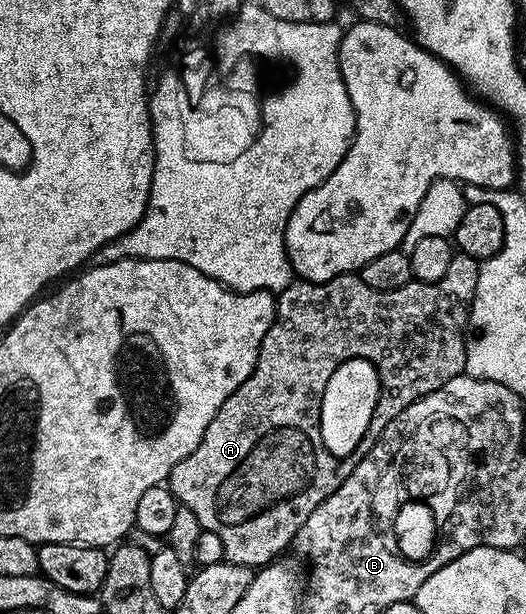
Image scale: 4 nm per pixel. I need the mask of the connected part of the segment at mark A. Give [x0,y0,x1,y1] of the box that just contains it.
[166,254,481,570]

